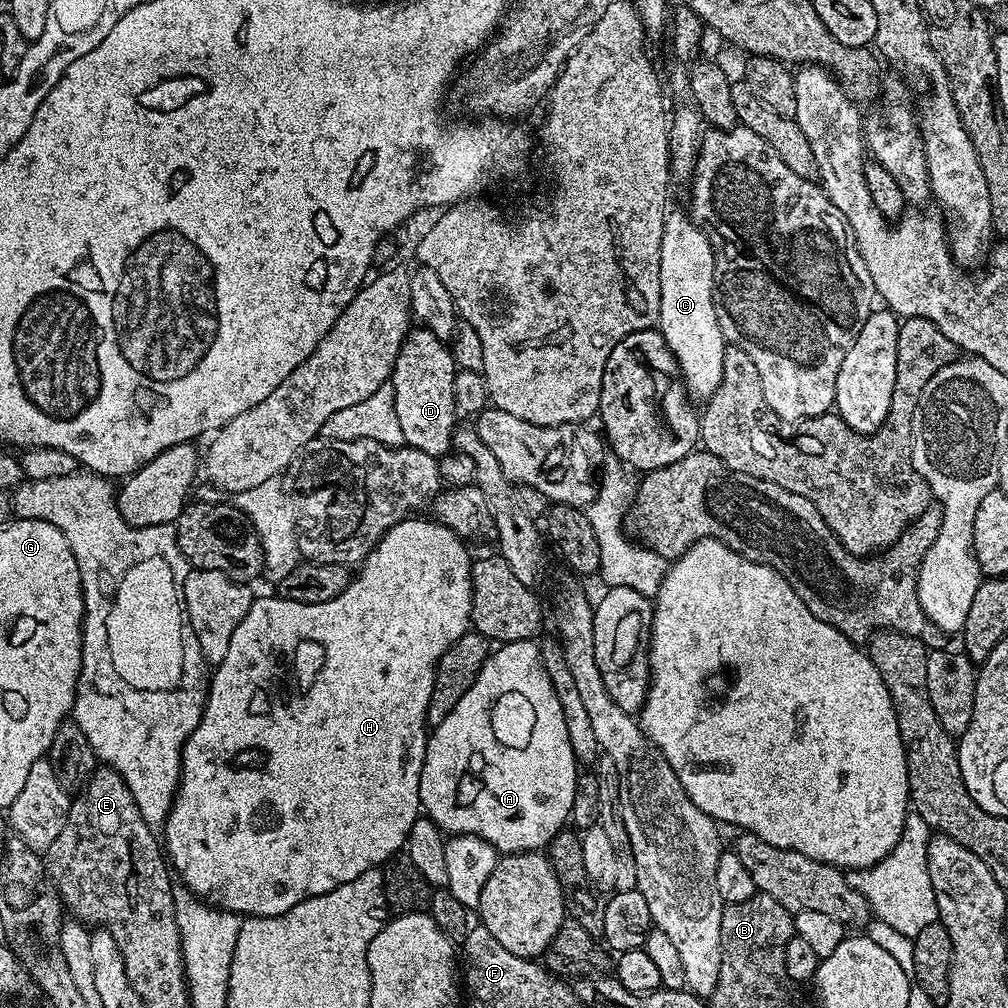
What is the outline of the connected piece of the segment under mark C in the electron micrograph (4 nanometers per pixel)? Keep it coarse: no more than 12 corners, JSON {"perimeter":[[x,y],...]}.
{"perimeter":[[684,209],[665,213],[658,331],[689,395],[722,378],[716,259]]}

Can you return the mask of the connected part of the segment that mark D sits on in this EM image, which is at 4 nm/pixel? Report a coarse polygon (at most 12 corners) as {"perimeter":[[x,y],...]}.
{"perimeter":[[425,326],[390,385],[404,444],[434,457],[458,427],[453,350]]}

